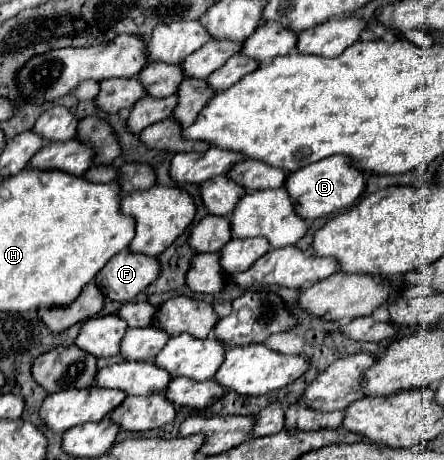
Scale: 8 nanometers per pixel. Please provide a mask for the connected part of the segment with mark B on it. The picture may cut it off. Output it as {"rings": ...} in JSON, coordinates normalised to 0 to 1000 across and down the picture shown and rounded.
{"rings":[[[777,339],[727,343],[709,357],[673,365],[660,378],[646,378],[646,387],[642,387],[642,413],[660,439],[664,465],[696,483],[709,474],[723,474],[723,470],[741,470],[741,465],[782,457],[809,430],[818,409],[822,409],[818,374],[795,365],[786,357],[786,343],[777,343]]]}

